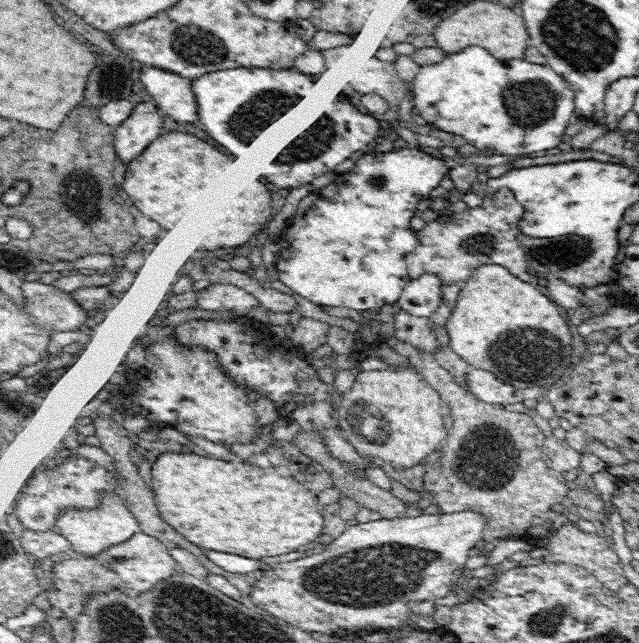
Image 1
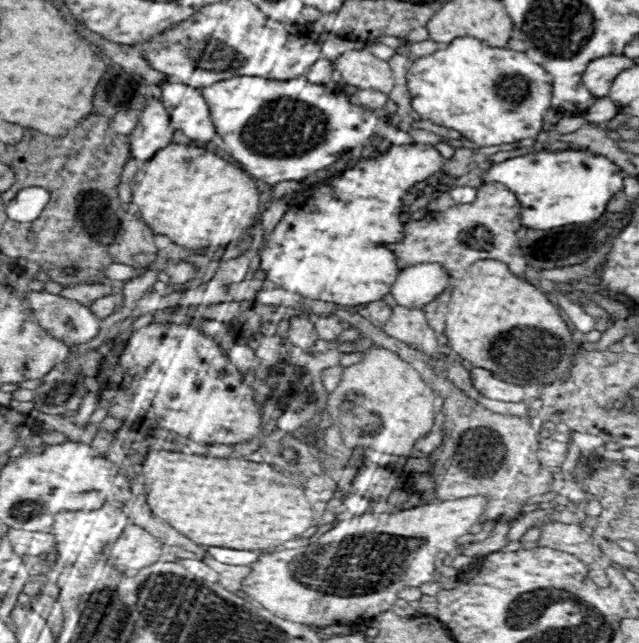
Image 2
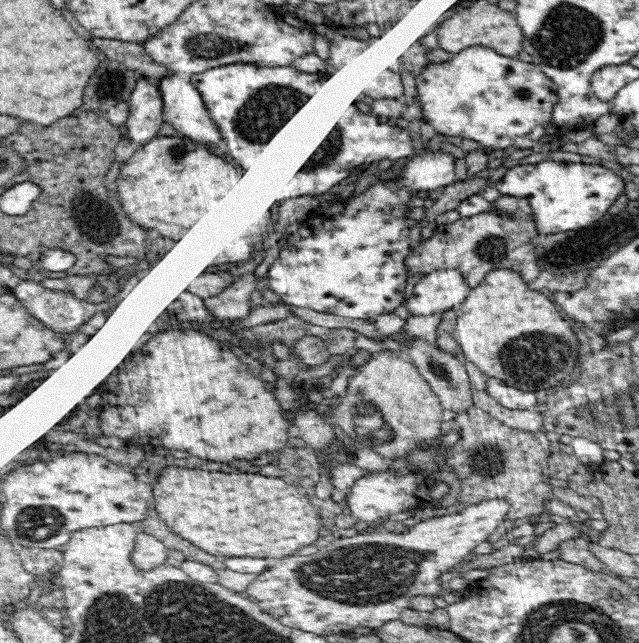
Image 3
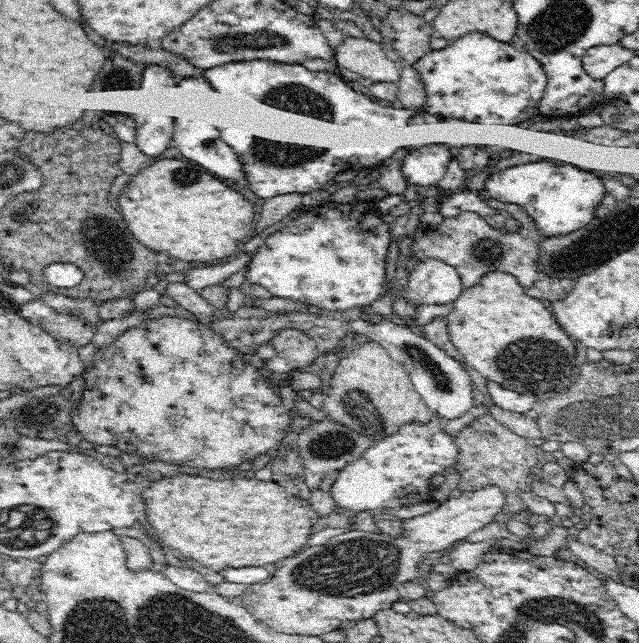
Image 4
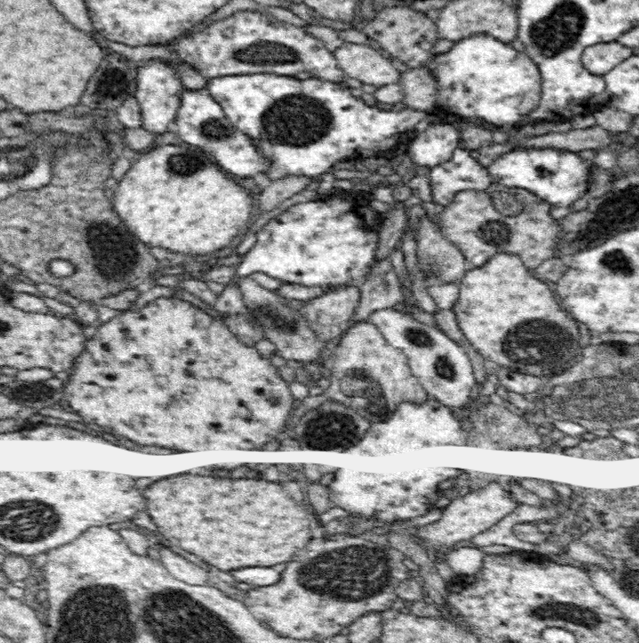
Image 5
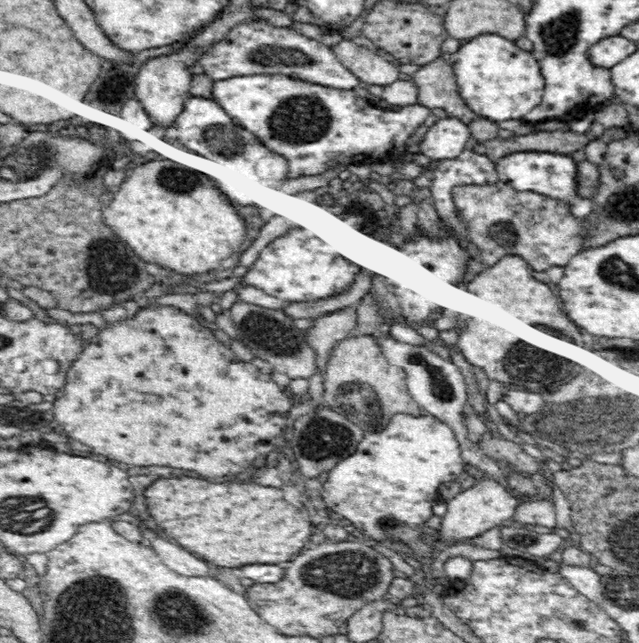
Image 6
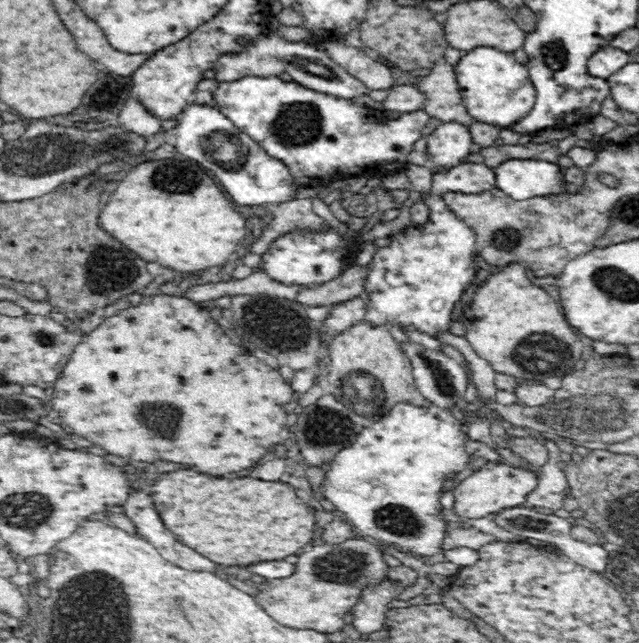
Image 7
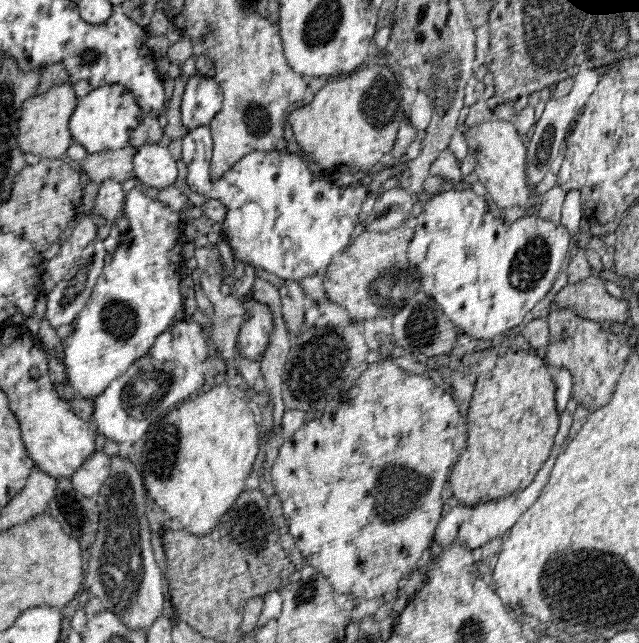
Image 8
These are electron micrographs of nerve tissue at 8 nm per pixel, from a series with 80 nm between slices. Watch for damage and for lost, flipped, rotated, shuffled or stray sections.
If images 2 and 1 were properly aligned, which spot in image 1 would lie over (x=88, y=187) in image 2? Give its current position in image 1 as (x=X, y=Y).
(x=76, y=178)

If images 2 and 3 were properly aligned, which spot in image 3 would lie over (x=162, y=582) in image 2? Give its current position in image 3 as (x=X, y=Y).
(x=169, y=590)

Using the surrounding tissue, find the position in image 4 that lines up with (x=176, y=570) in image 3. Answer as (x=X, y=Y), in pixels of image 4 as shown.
(x=167, y=580)

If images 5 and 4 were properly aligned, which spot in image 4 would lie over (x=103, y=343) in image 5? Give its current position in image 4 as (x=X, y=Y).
(x=102, y=357)

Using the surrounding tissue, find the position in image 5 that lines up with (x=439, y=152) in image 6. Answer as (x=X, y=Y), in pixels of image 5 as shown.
(x=435, y=154)

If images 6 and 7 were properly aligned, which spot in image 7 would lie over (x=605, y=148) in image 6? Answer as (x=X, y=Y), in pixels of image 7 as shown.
(x=601, y=156)

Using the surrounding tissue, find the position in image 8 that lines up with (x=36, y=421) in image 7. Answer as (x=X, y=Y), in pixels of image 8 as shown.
(x=384, y=615)

